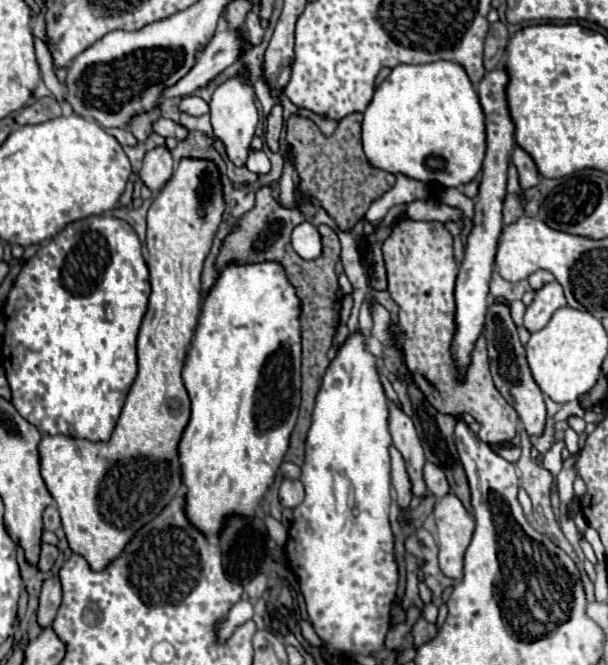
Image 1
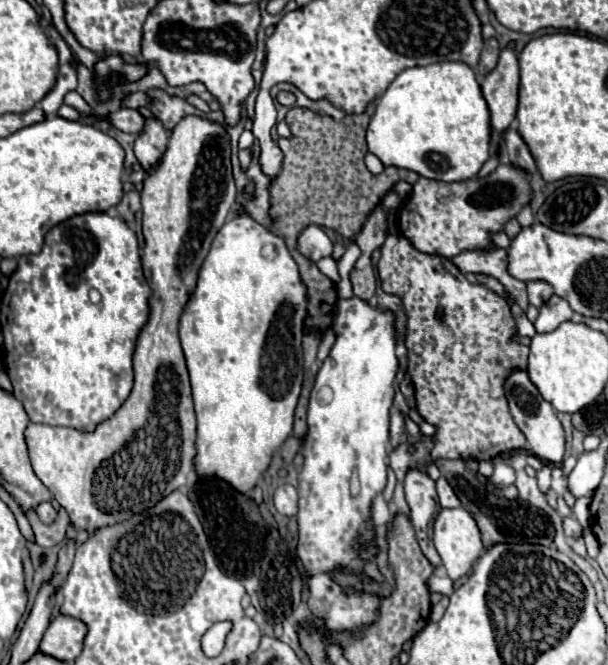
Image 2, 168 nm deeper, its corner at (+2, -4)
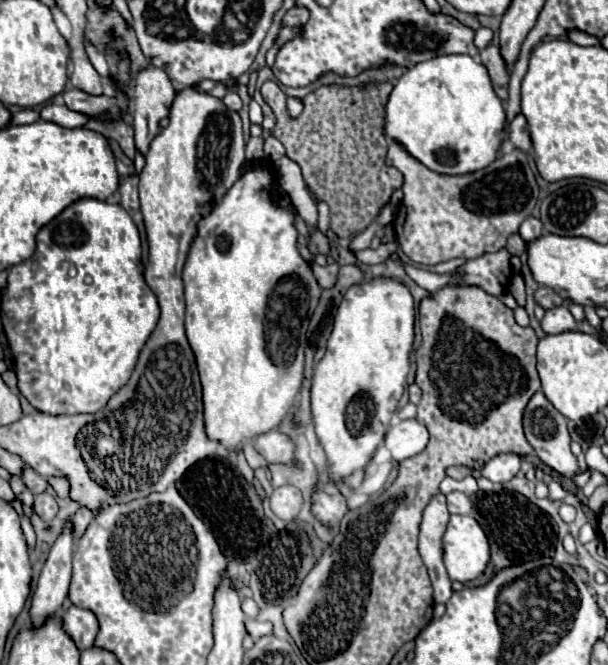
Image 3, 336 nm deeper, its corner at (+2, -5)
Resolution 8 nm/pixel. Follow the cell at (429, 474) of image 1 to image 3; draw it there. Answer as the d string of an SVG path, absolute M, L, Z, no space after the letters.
M450 492L446 494L446 500L450 514L470 514L472 510L472 502L464 492Z

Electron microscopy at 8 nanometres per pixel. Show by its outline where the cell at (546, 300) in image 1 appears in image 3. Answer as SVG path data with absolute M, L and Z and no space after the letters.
M562 304L562 306L556 306L552 310L546 310L540 326L542 326L542 330L546 334L560 334L560 332L574 330L576 328L576 322L574 322L568 306Z

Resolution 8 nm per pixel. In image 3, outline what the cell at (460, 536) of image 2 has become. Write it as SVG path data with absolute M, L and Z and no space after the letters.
M450 516L442 538L442 550L448 576L458 582L478 578L490 560L486 534L472 516Z

